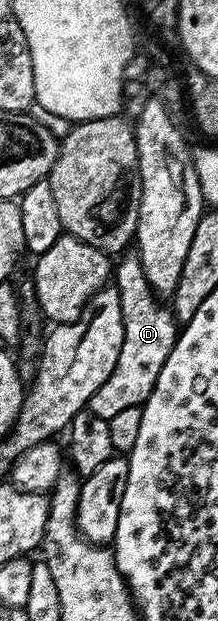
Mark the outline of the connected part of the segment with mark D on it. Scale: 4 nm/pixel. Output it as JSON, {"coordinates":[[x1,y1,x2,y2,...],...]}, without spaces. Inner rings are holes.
{"coordinates":[[120,257,113,270,113,285,119,292,123,317,123,339,121,352,117,356,117,368,113,368,109,380,93,392,89,403,89,409,105,419,117,416,117,412,125,408,142,406,146,402,157,384,157,376,161,376,165,360,169,360,169,352,173,352,177,337,175,315,164,303,163,306,159,303,162,301,145,280,138,257,127,257]]}

